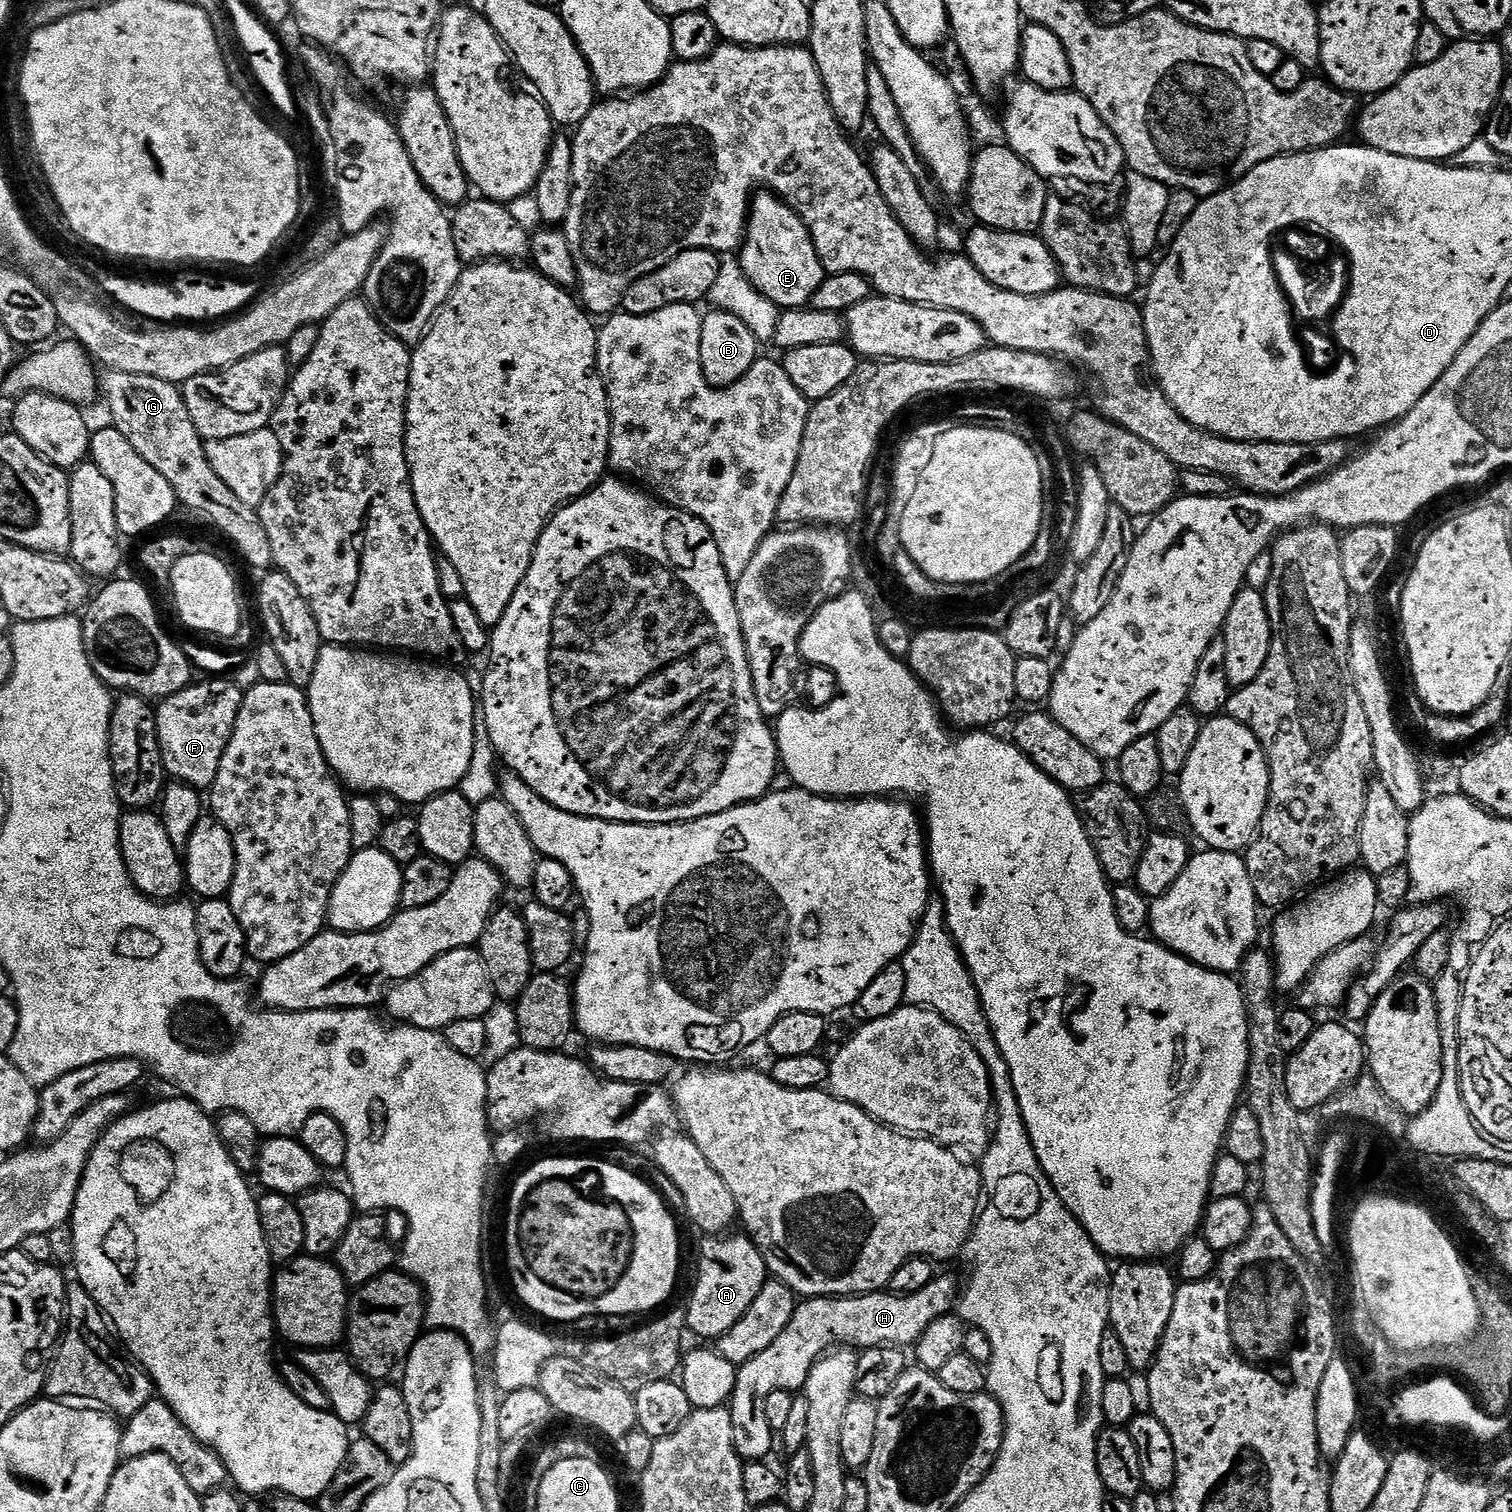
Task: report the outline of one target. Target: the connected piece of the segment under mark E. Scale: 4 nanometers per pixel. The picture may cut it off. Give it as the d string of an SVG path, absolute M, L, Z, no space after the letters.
M771 190L757 191L752 197L748 227L738 259L744 273L751 277L752 285L762 294L766 294L766 298L770 298L770 302L774 302L781 310L809 307L826 277L824 264L820 261L820 255L806 222L793 205L780 199Z

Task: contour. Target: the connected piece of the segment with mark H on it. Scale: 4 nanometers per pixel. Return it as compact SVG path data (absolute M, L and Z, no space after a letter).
M940 1274L917 1292L901 1294L891 1290L881 1290L866 1292L862 1296L808 1298L797 1303L794 1318L790 1318L790 1326L786 1326L786 1330L782 1330L782 1334L778 1334L778 1339L771 1346L766 1346L766 1350L762 1350L762 1354L754 1354L754 1358L750 1358L750 1362L739 1365L736 1374L736 1389L732 1392L730 1401L730 1411L732 1420L736 1423L736 1449L740 1451L741 1457L748 1462L767 1461L772 1447L778 1444L778 1430L774 1426L770 1426L770 1418L766 1418L766 1402L770 1398L770 1394L774 1394L778 1390L795 1393L797 1390L803 1389L816 1361L837 1346L851 1346L853 1349L863 1350L885 1346L907 1349L909 1346L916 1345L926 1334L926 1330L930 1330L932 1322L938 1322L938 1318L949 1315L957 1307L961 1292L961 1281L959 1284L954 1277Z

